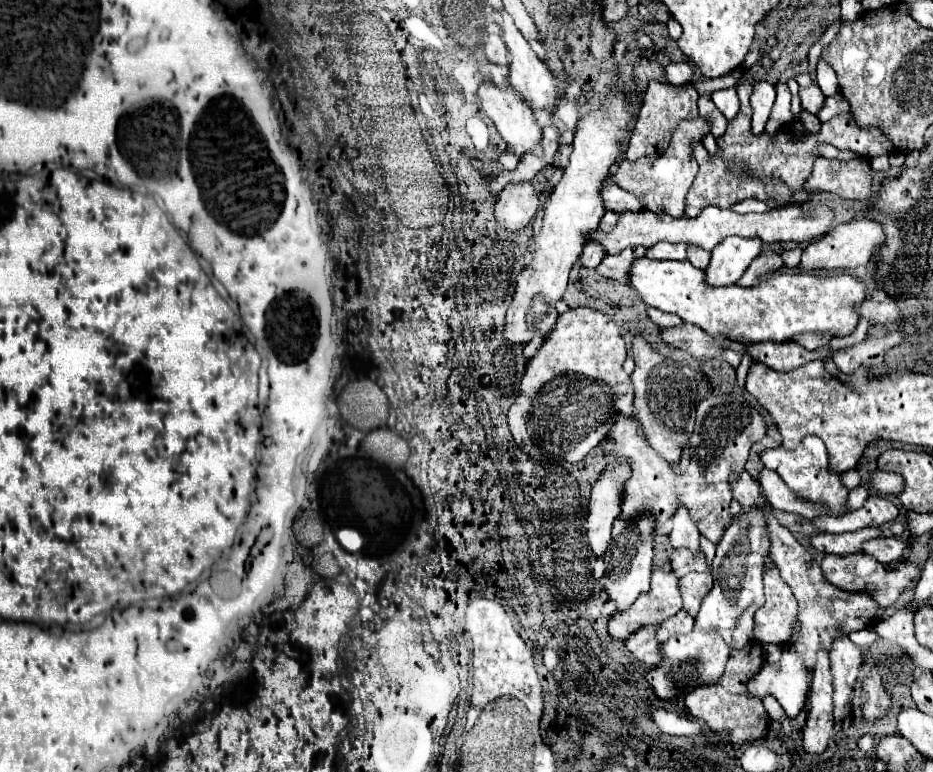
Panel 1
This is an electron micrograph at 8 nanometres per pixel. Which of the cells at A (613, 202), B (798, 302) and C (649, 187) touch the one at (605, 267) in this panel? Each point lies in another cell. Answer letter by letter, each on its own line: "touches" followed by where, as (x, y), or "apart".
A: apart
B: touches (630, 266)
C: apart

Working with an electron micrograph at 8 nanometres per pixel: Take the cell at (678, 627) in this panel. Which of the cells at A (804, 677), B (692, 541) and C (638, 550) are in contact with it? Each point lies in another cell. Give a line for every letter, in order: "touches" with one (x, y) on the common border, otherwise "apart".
A: apart
B: apart
C: apart

